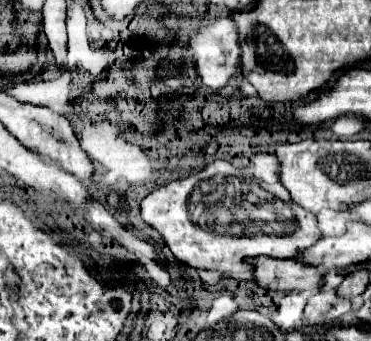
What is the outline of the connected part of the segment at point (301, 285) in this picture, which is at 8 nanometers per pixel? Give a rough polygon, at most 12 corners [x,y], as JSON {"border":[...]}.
{"border":[[248,259],[268,291],[306,291],[322,275],[296,259]]}

